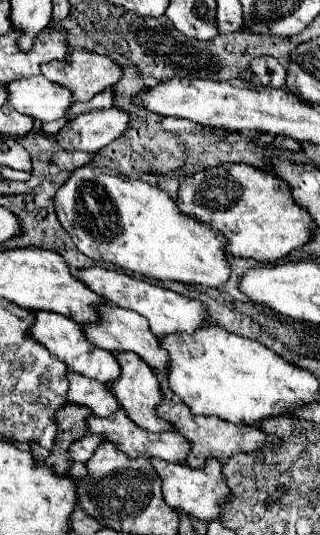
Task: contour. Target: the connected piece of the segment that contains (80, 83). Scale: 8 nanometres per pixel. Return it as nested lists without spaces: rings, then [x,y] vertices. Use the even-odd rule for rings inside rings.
[[[73,50],[69,62],[41,64],[41,74],[73,92],[73,100],[87,102],[95,94],[111,88],[123,78],[123,66],[115,64],[111,56],[89,50]]]

